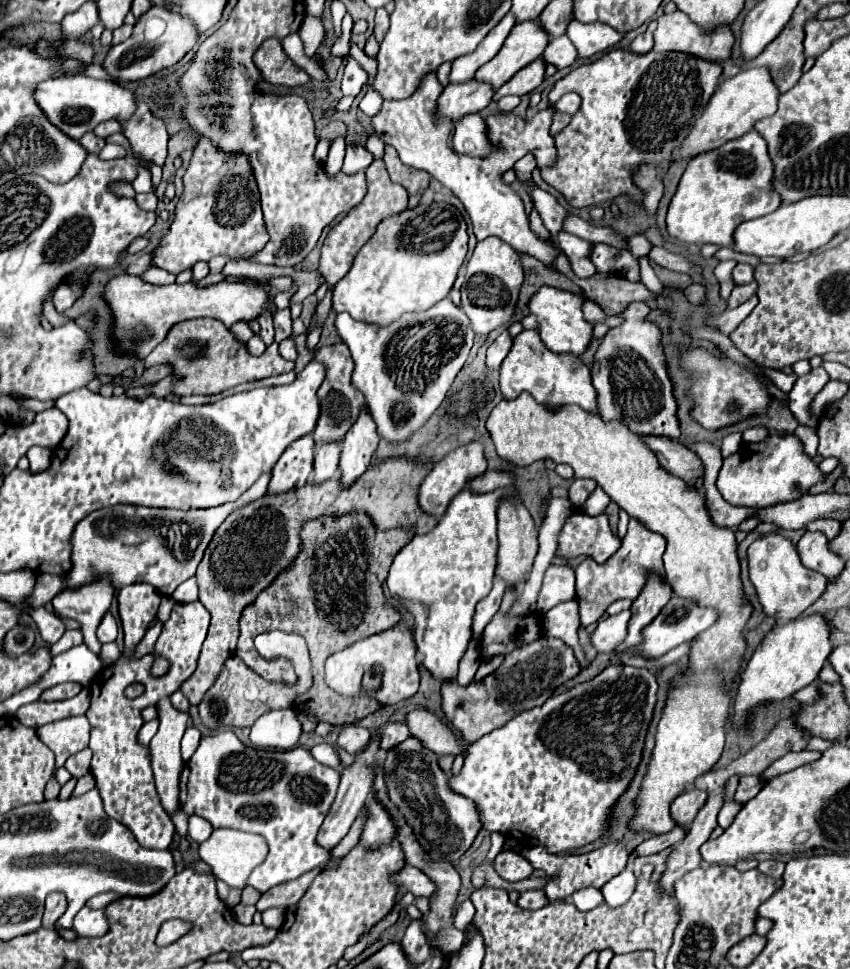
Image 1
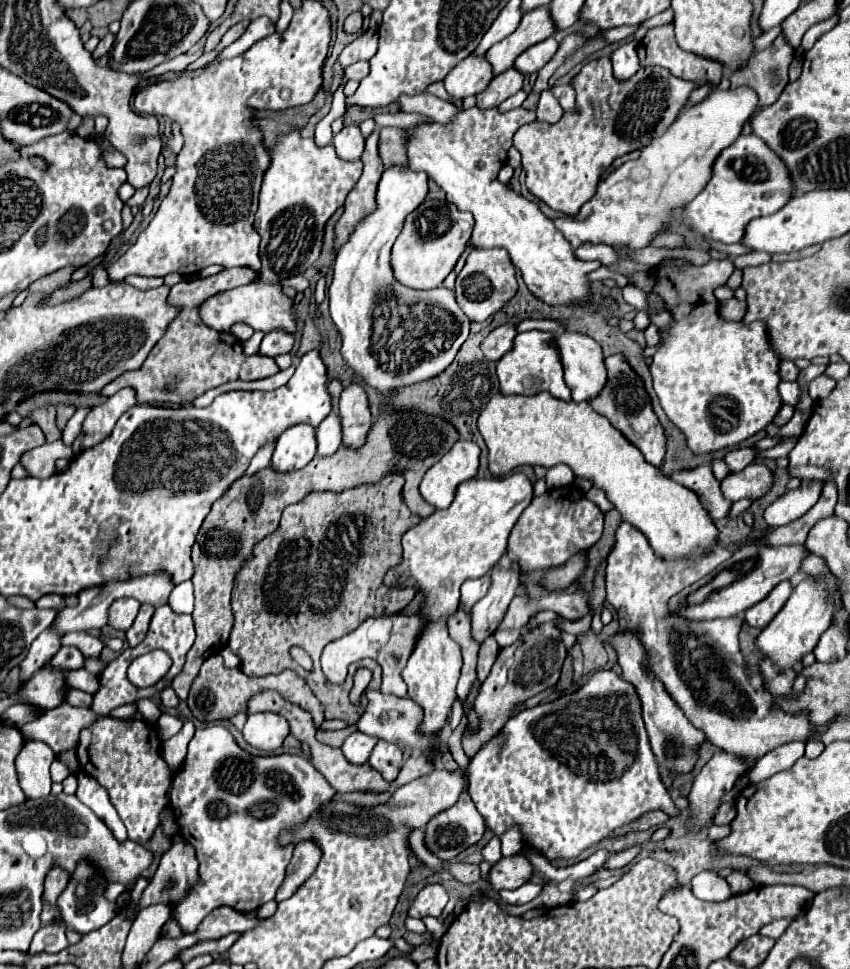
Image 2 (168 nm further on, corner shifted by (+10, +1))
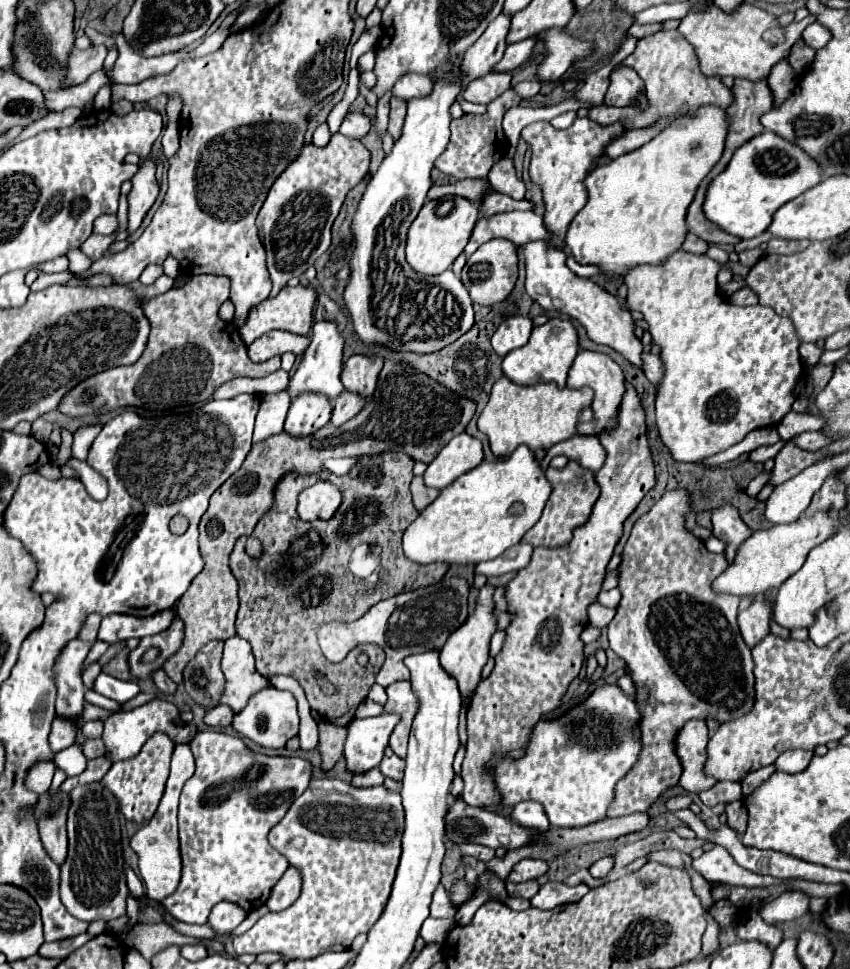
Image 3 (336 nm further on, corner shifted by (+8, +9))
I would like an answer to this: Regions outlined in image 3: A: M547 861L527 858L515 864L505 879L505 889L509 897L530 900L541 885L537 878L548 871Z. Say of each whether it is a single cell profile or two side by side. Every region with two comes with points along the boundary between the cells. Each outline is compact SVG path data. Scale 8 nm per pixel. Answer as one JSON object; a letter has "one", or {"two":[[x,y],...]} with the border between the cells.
{"A":{"two":[[536,879],[520,882],[505,883]]}}

